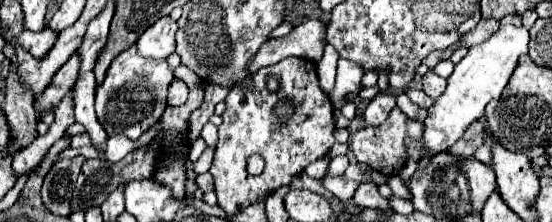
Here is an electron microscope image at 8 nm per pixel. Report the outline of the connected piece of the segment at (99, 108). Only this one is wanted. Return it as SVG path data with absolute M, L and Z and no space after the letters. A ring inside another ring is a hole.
M136 44L126 48L124 52L120 52L108 72L106 72L106 80L97 88L95 95L95 110L98 116L98 122L102 124L102 128L108 132L108 136L112 134L124 134L132 140L136 140L140 134L144 134L148 128L152 128L158 118L164 114L166 110L166 92L170 82L174 80L172 70L168 68L168 62L154 62L152 58L142 58L136 50ZM126 90L134 90L136 98L132 100L111 100L116 92Z

